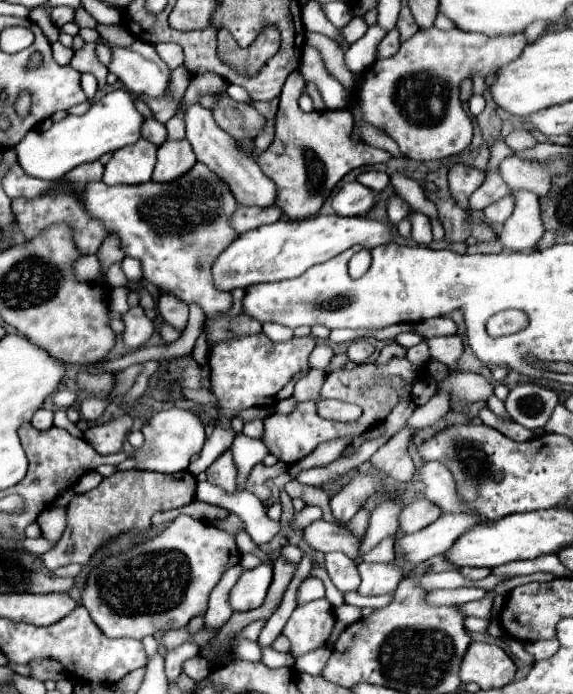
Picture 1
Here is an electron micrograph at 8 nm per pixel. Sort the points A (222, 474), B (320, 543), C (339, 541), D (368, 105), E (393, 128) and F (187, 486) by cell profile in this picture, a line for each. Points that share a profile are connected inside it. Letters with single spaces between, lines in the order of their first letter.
A
B C
D E
F

